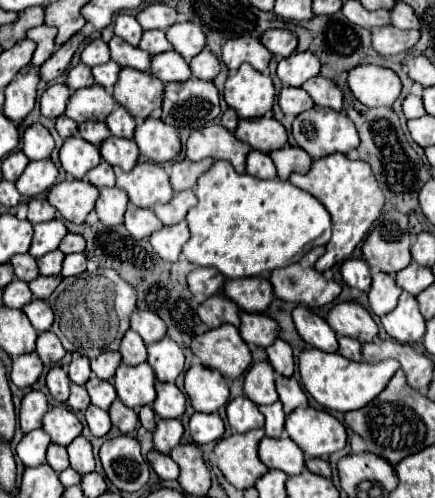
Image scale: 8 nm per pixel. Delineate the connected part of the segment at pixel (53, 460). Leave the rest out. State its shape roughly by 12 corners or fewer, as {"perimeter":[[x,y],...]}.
{"perimeter":[[51,443],[47,463],[61,473],[69,467],[67,449]]}

